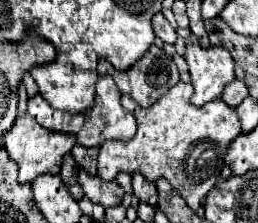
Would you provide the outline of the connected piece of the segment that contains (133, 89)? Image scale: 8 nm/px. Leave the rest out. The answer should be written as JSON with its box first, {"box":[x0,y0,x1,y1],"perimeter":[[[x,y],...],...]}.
{"box":[98,45,178,107],"perimeter":[[[154,45],[126,71],[118,71],[106,59],[100,59],[98,73],[112,75],[120,93],[128,93],[140,107],[150,107],[178,83],[176,63]]]}

